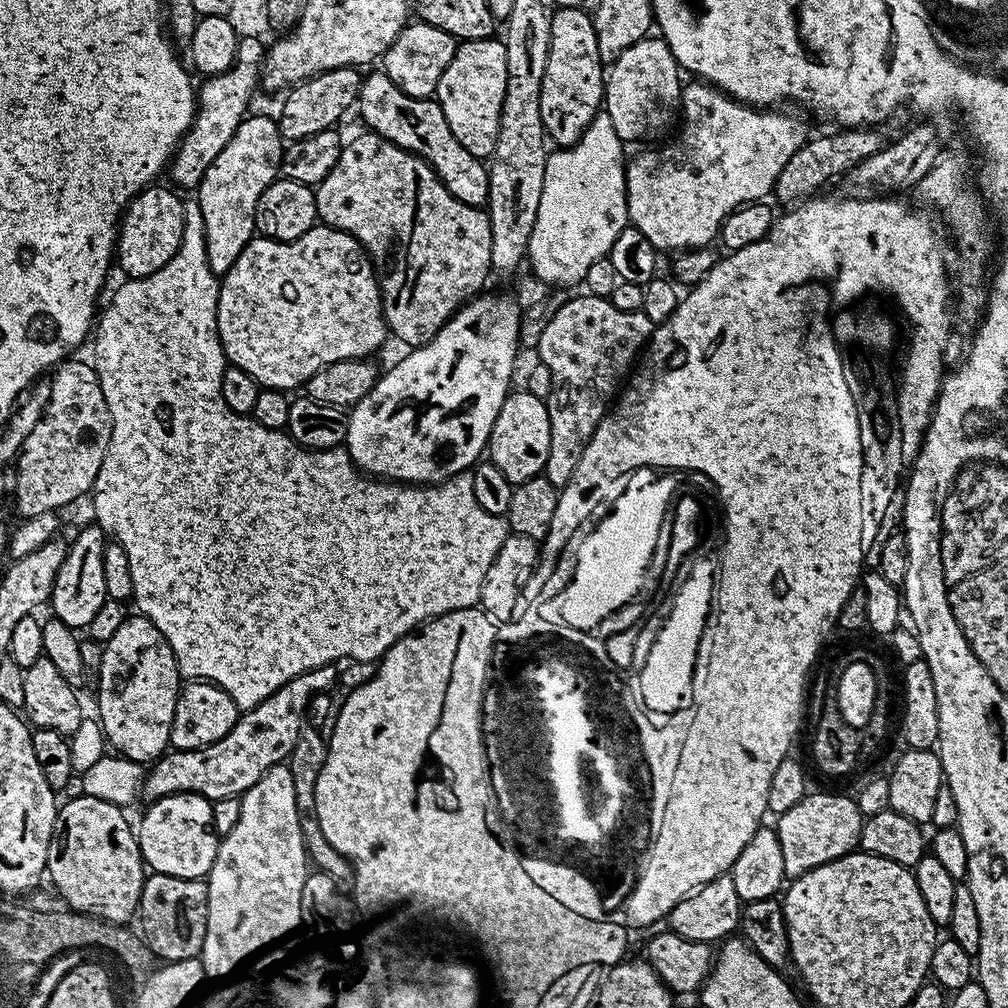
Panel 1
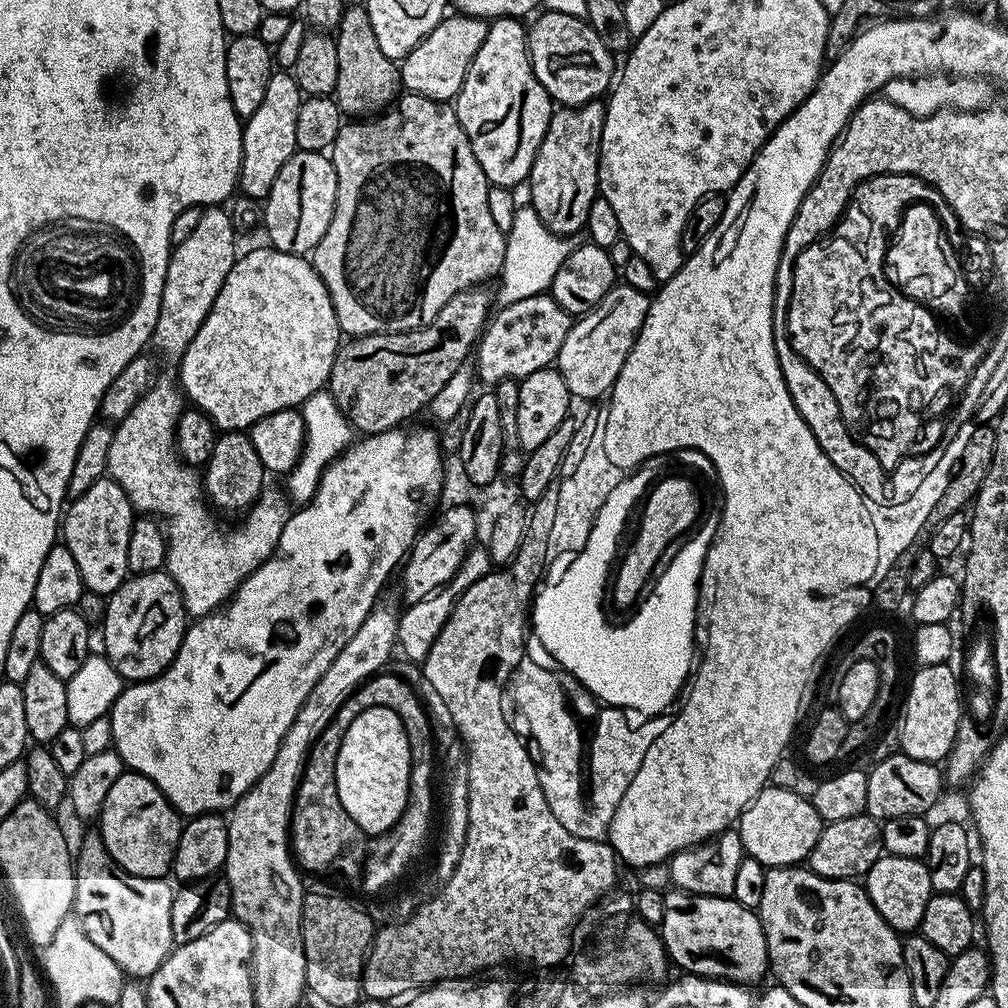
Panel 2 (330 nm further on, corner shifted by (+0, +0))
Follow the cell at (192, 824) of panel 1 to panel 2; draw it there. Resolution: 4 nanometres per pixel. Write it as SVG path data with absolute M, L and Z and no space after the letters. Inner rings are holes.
M125 770L114 782L114 786L110 787L110 792L100 807L99 822L98 835L104 839L106 850L112 855L119 868L125 868L128 871L129 876L164 878L169 875L174 850L178 846L178 838L180 837L182 816L164 797L162 790L158 790L158 786L154 782L150 782L150 778L146 778L140 772Z

